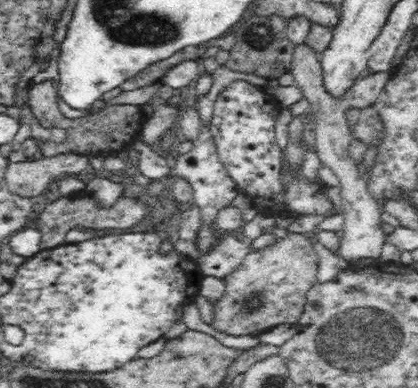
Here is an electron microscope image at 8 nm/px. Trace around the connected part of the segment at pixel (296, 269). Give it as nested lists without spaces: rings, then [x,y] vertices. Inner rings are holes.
[[[288,233],[286,238],[277,240],[267,248],[258,252],[252,251],[238,266],[238,270],[234,270],[230,276],[223,279],[223,293],[213,302],[209,325],[216,332],[226,334],[226,336],[258,335],[261,331],[284,323],[294,326],[305,301],[307,290],[317,283],[318,263],[318,256],[306,234]]]

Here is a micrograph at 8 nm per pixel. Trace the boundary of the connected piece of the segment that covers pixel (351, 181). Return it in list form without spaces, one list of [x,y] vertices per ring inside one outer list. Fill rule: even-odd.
[[[299,47],[294,50],[291,74],[294,84],[302,91],[304,97],[312,106],[312,115],[315,120],[315,148],[323,167],[332,171],[339,180],[340,195],[343,200],[341,212],[344,217],[344,235],[340,238],[340,254],[348,261],[370,258],[374,263],[381,260],[382,248],[387,242],[387,236],[382,230],[383,204],[375,198],[367,187],[364,176],[360,176],[356,162],[348,154],[348,146],[352,135],[346,122],[347,113],[353,109],[364,109],[375,105],[378,93],[382,92],[387,80],[391,77],[392,69],[372,72],[367,77],[356,78],[351,89],[342,93],[332,93],[326,87],[320,58],[308,47]]]

